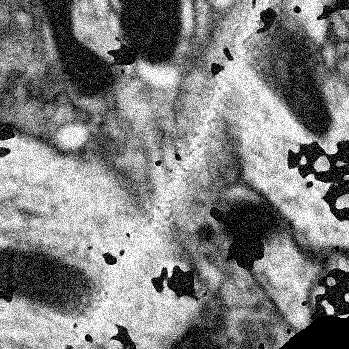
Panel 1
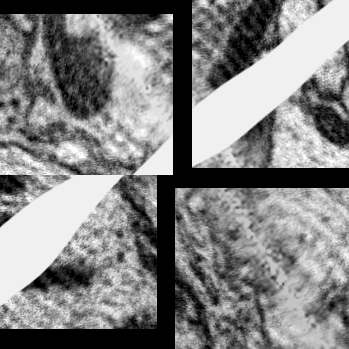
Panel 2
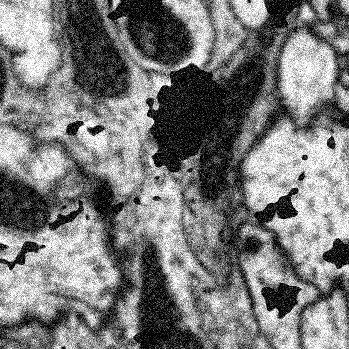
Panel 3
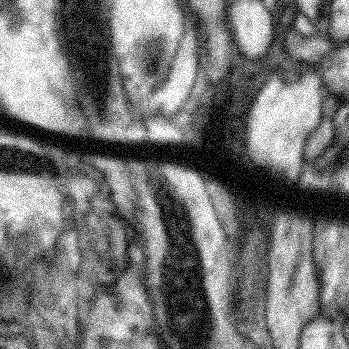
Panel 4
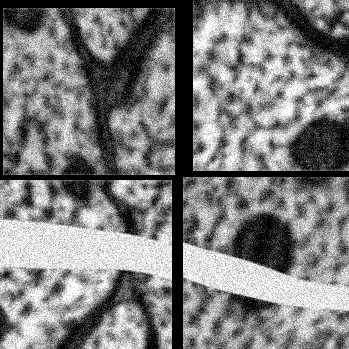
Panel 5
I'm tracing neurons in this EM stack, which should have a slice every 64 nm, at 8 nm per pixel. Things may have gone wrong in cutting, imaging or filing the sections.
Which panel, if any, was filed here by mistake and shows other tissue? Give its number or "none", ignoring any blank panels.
5

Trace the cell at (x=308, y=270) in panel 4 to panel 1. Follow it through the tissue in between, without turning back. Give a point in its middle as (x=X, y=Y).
(x=285, y=273)

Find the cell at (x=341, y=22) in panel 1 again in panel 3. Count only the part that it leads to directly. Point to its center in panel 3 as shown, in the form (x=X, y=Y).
(x=341, y=40)

